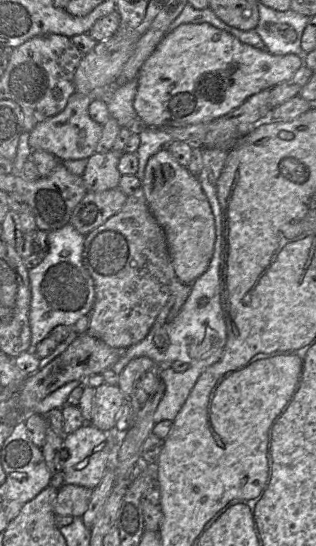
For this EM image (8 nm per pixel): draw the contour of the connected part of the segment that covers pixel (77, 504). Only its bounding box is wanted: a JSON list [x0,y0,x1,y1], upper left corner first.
[55,484,93,517]

